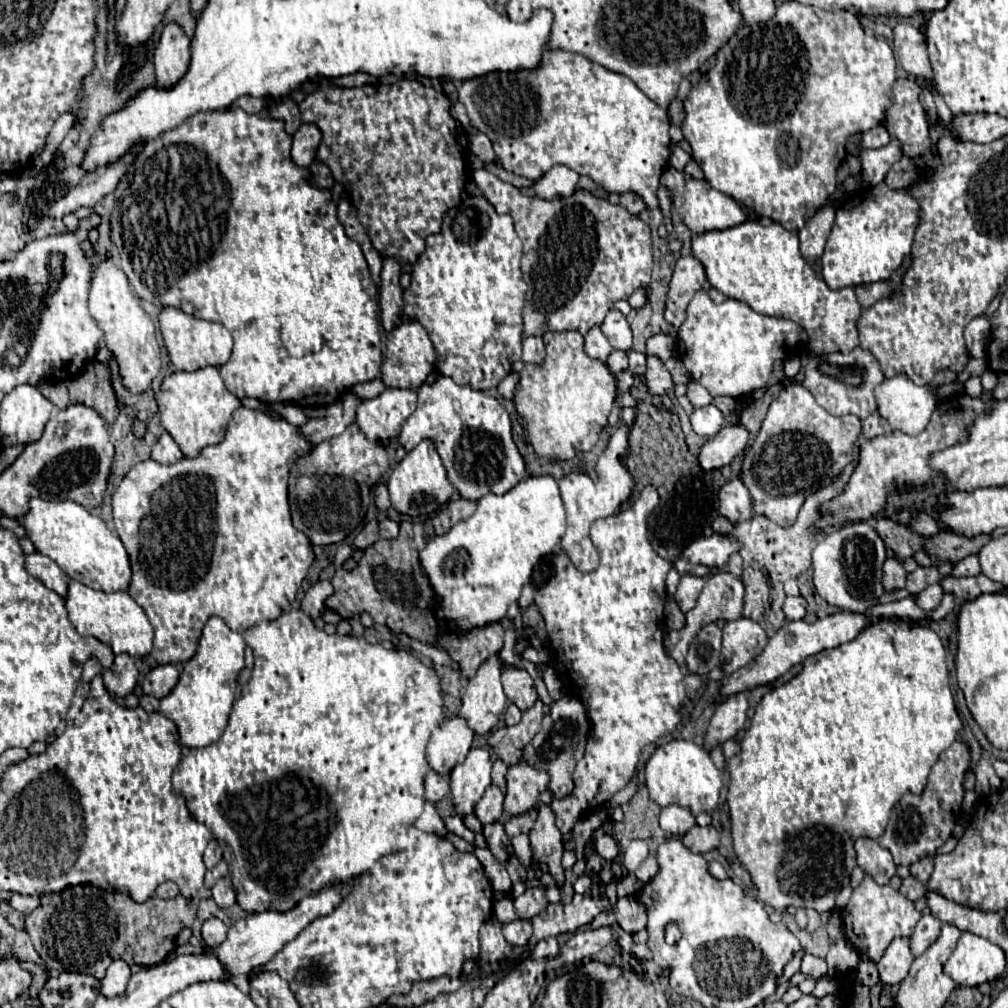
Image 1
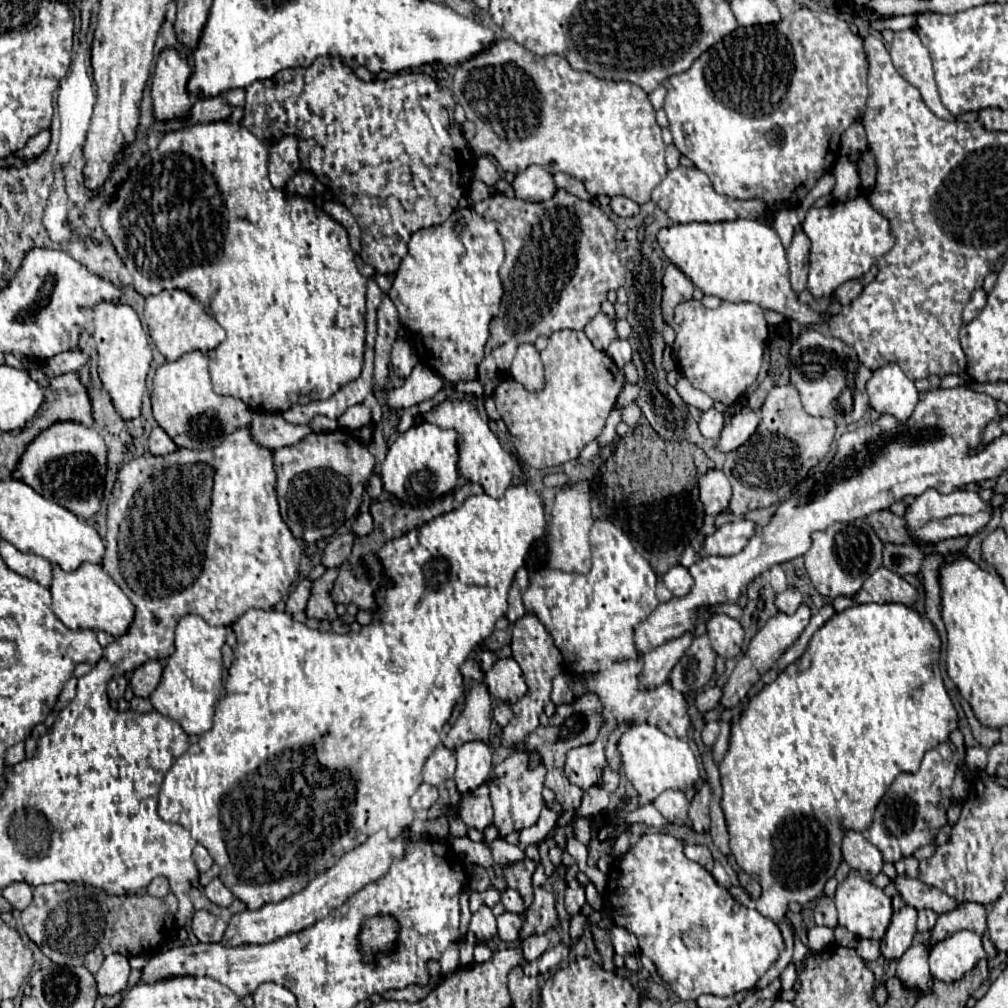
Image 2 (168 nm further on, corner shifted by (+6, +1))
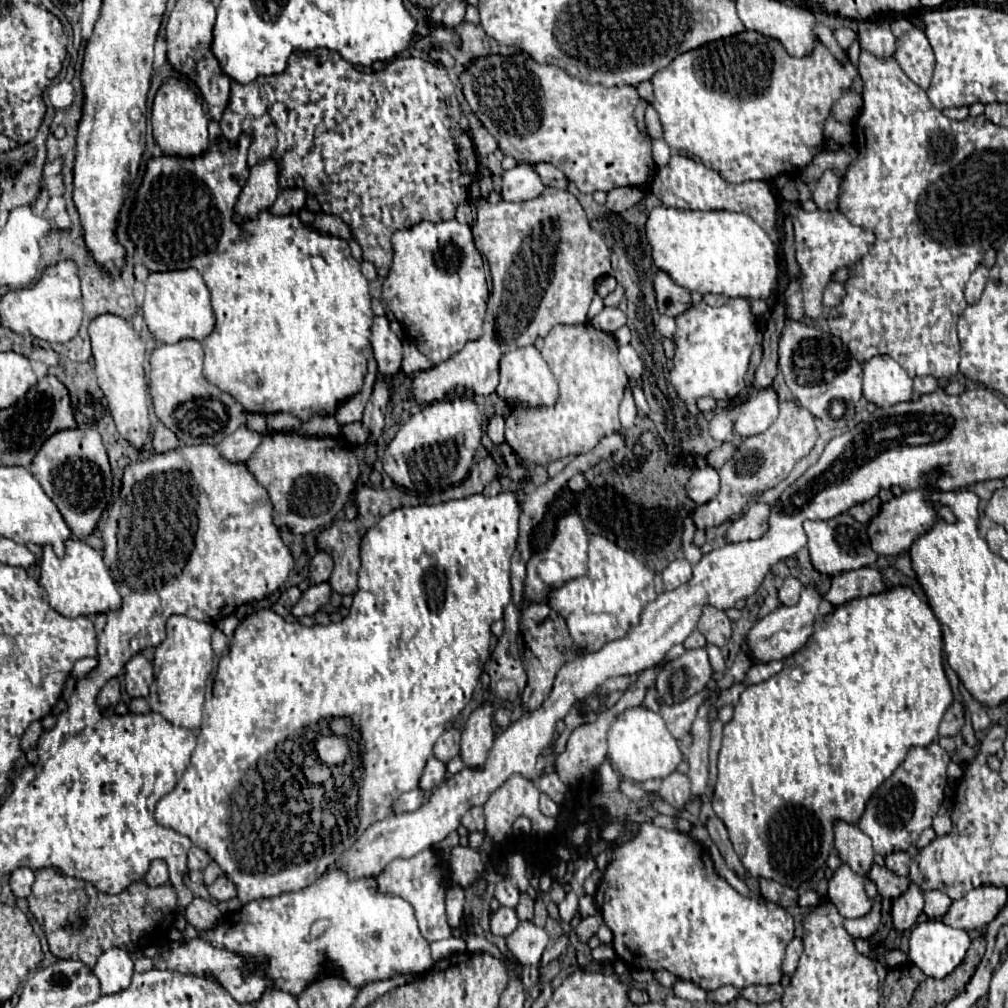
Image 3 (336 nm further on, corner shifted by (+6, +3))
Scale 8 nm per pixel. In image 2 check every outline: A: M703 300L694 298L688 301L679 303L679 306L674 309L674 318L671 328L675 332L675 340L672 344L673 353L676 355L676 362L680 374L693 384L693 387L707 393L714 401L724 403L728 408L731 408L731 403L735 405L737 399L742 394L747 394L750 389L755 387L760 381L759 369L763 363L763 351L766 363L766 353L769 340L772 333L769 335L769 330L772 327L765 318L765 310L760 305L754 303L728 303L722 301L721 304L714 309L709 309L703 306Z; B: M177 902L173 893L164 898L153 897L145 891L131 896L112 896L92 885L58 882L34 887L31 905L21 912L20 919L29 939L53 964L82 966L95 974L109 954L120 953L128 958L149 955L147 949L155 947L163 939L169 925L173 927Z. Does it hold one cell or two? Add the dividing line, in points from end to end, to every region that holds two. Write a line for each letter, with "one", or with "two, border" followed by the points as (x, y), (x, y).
A: one
B: one

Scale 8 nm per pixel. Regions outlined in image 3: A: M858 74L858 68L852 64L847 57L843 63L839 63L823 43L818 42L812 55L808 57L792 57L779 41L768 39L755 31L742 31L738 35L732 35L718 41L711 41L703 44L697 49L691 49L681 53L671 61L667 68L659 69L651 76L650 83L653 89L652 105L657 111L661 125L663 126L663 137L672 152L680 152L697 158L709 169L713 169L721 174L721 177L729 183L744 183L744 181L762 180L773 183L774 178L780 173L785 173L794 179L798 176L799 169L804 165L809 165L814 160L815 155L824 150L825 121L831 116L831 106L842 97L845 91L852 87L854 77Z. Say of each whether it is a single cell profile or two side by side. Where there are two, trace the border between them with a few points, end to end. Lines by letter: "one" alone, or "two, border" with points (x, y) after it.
A: one

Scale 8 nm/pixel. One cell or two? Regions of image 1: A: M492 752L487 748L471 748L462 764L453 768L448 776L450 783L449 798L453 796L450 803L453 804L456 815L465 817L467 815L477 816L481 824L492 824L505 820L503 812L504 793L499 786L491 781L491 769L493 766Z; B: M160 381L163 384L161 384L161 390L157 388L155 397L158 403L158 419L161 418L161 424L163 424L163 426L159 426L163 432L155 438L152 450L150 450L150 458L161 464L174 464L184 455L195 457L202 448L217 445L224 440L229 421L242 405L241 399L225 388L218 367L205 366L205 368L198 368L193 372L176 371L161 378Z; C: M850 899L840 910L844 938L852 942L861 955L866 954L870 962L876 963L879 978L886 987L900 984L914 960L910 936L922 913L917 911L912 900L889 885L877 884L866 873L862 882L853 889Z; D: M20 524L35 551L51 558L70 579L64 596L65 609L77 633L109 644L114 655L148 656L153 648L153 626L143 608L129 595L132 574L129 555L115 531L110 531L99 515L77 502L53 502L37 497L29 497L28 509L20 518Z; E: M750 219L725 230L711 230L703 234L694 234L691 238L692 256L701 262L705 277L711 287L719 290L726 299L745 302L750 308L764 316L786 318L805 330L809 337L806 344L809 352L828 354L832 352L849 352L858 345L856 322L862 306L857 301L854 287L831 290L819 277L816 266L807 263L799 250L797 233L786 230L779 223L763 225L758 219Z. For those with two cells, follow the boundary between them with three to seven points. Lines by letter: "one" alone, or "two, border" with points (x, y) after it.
A: two, border (492, 783), (474, 804), (472, 808), (473, 814)
B: two, border (163, 431), (165, 430), (170, 435), (183, 455)
C: two, border (909, 937), (904, 935), (896, 936), (888, 944), (876, 963)
D: two, border (70, 579), (76, 579), (90, 587), (103, 591), (127, 591)
E: one

